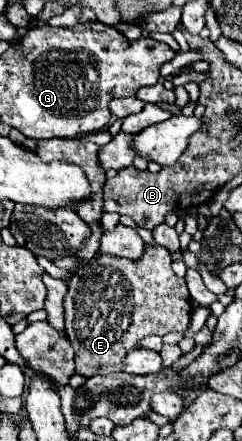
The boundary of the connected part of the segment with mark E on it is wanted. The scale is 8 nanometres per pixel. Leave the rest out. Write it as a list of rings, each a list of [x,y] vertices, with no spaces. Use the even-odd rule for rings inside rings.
[[[154,244],[154,248],[148,248],[136,264],[120,256],[100,256],[96,260],[90,260],[90,264],[74,272],[68,282],[68,294],[64,296],[66,334],[76,350],[76,372],[84,374],[86,378],[94,374],[124,372],[126,354],[138,348],[142,338],[150,334],[166,336],[170,332],[184,332],[190,322],[190,312],[192,302],[186,280],[178,278],[172,272],[172,258],[164,246]]]

